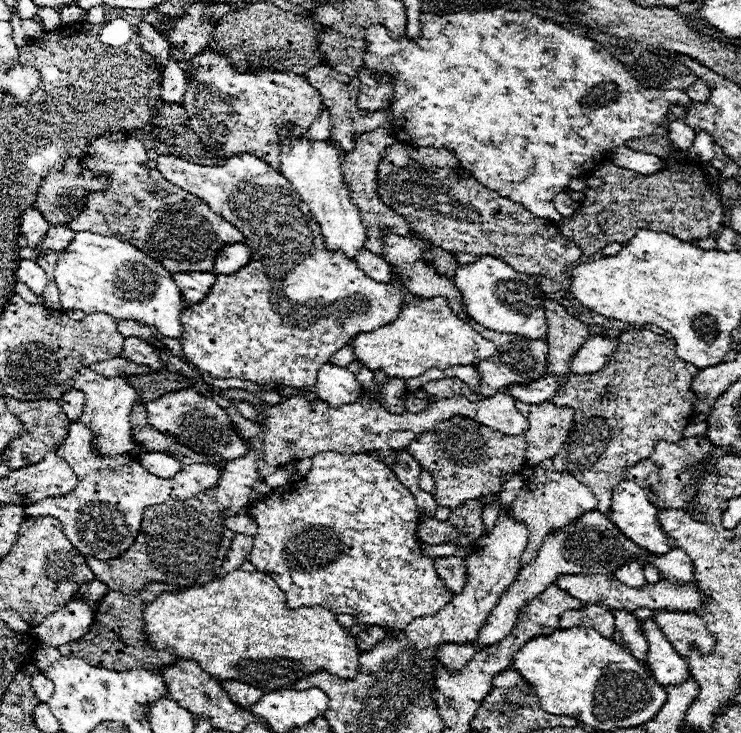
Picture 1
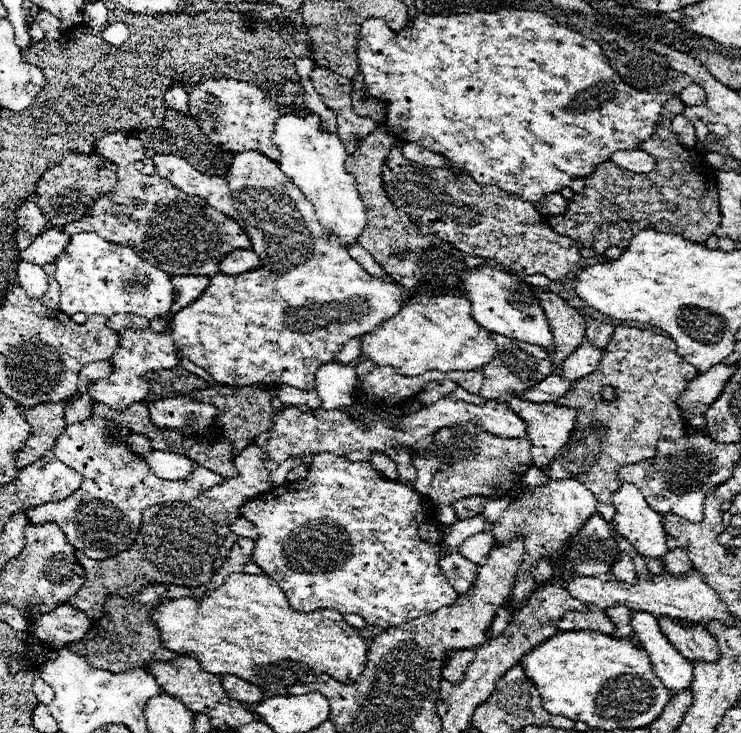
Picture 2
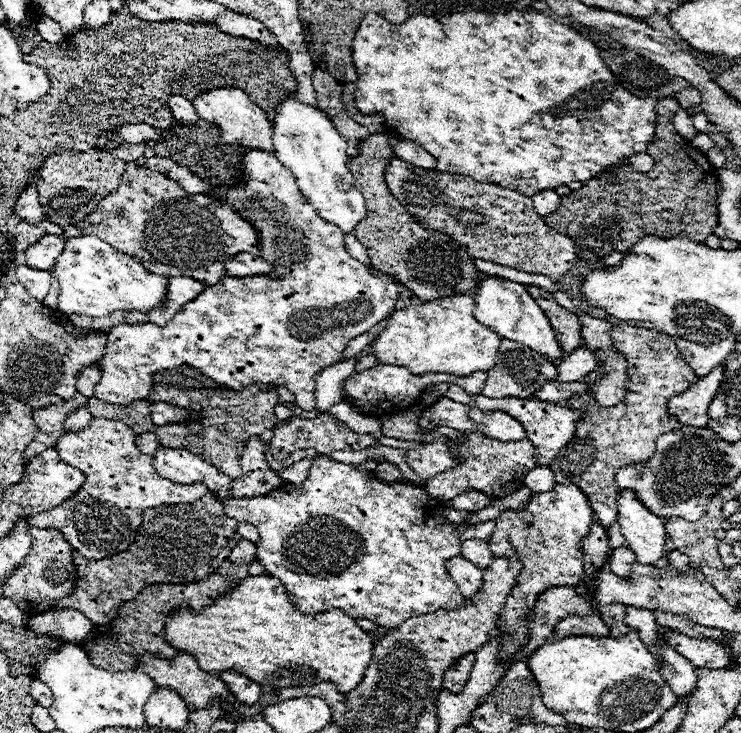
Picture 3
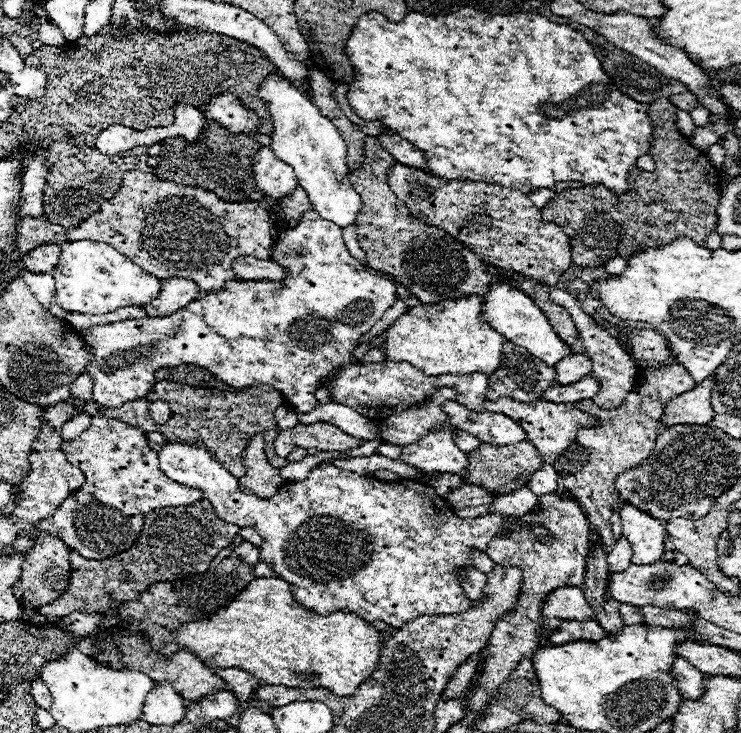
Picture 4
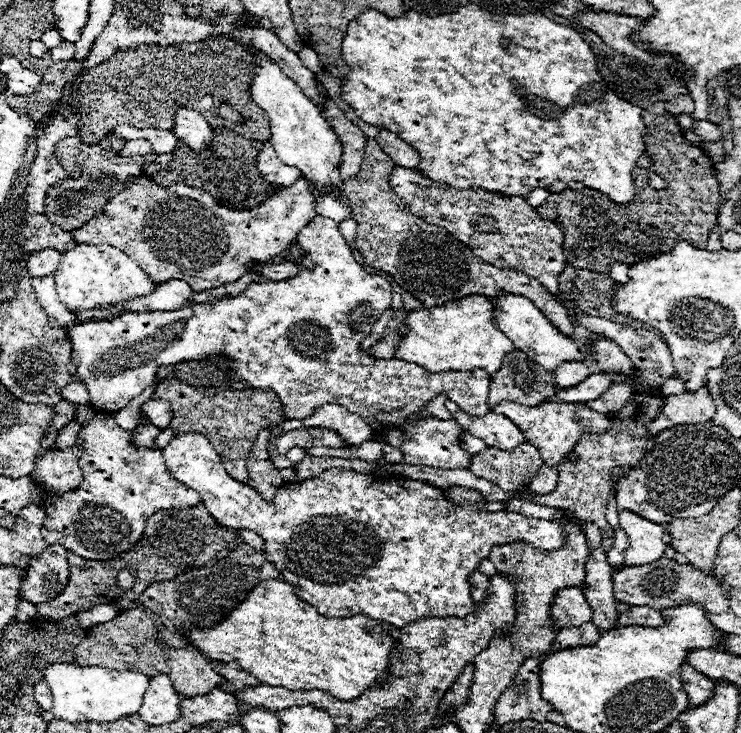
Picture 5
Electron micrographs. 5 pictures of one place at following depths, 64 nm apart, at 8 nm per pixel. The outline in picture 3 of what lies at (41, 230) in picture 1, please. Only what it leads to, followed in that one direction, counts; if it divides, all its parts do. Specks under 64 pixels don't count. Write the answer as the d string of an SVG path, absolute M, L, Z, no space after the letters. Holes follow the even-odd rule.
M34 176L30 180L30 184L26 186L26 190L20 194L20 200L16 200L16 208L14 212L18 214L20 220L26 220L30 224L36 224L40 220L44 220L44 212L42 212L42 206L40 206L40 200L38 200L38 178L40 176Z

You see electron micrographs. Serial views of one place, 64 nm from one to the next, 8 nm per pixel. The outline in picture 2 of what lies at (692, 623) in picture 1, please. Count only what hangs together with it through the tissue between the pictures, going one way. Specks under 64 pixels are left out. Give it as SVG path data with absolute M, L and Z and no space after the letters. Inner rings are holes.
M660 616L658 618L660 630L670 640L670 644L688 660L704 660L704 662L716 662L720 660L718 642L706 632L702 624L696 624L694 630L682 628L680 624L672 622L672 618Z

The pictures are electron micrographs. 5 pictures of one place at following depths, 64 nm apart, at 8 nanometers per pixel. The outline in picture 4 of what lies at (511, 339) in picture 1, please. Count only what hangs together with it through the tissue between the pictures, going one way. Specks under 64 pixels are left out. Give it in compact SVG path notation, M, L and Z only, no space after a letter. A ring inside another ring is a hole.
M512 342L504 344L504 352L502 352L502 364L498 370L494 370L488 376L488 390L486 390L486 400L496 402L498 398L512 398L518 402L526 402L532 404L536 400L540 400L542 392L546 392L548 388L552 388L552 384L556 384L554 378L554 368L548 368L544 362L540 362L538 358L534 358L532 354L524 352L522 346L516 346Z

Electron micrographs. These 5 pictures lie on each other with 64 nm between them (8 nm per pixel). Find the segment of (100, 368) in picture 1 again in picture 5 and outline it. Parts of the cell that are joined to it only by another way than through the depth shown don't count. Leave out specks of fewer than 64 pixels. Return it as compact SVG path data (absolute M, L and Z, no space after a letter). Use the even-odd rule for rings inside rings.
M70 382L70 384L64 386L62 400L68 400L70 404L88 404L90 396L88 396L88 392L86 392L82 382Z

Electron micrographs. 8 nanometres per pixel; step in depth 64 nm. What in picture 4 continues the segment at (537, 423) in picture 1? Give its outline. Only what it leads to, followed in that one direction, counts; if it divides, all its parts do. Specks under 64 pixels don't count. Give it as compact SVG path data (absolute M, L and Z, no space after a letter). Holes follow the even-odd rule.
M440 388L420 406L404 410L398 416L390 416L380 428L382 440L396 446L416 442L420 436L428 432L428 428L439 428L448 421L447 414L442 412L442 402L454 398L456 392L452 388ZM500 398L496 402L486 400L484 408L488 412L498 412L498 414L506 414L508 418L516 420L516 424L520 424L528 436L528 442L532 442L542 458L544 464L554 464L556 458L568 448L568 444L572 444L572 440L576 440L576 432L578 428L592 428L592 424L600 424L594 416L588 416L586 412L574 408L574 404L554 404L554 402L546 402L546 400L536 400L534 404L524 404L524 402L516 402L510 398Z

